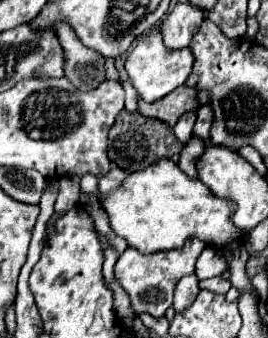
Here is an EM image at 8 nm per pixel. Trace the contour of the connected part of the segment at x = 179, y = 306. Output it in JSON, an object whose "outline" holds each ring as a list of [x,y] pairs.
{"outline":[[[196,275],[182,277],[182,281],[176,285],[174,305],[172,305],[172,307],[176,309],[176,313],[186,311],[186,309],[194,303],[194,299],[198,297],[198,291],[200,291],[200,287],[198,287],[198,279],[196,279]]]}

